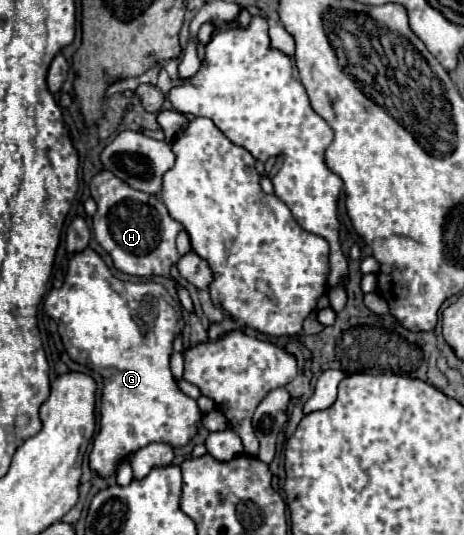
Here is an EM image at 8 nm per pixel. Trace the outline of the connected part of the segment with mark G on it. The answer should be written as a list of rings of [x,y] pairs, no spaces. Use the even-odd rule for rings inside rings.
[[[88,247],[70,259],[66,281],[60,289],[52,289],[46,295],[44,311],[58,323],[58,331],[62,335],[62,343],[68,355],[76,363],[86,363],[92,371],[104,377],[100,433],[96,435],[94,449],[90,453],[90,467],[98,475],[108,477],[116,469],[116,465],[126,459],[128,453],[134,453],[140,447],[146,447],[148,443],[164,441],[174,447],[180,447],[186,445],[196,435],[196,421],[200,419],[196,401],[178,389],[176,379],[170,373],[172,341],[176,335],[180,335],[178,305],[160,283],[124,283],[112,277],[106,263],[98,257],[96,251]]]

